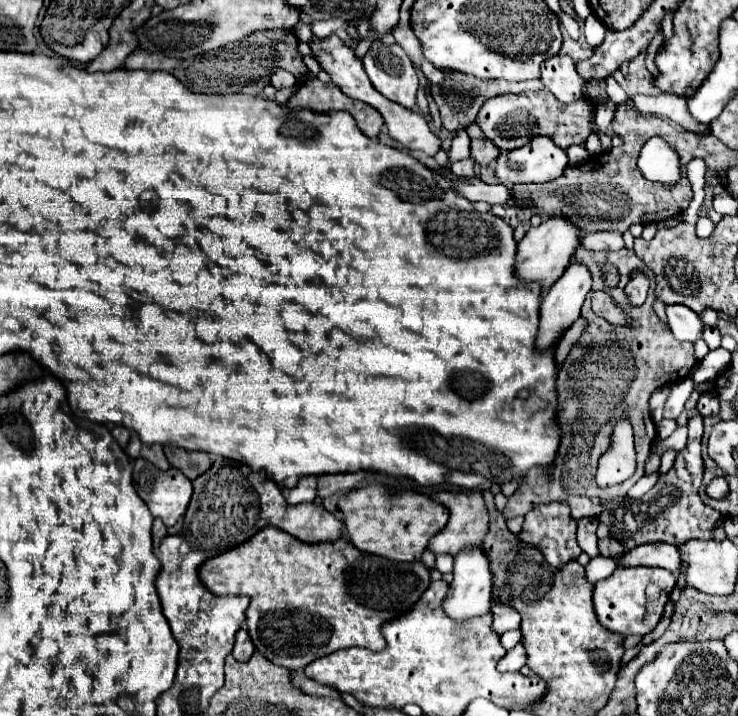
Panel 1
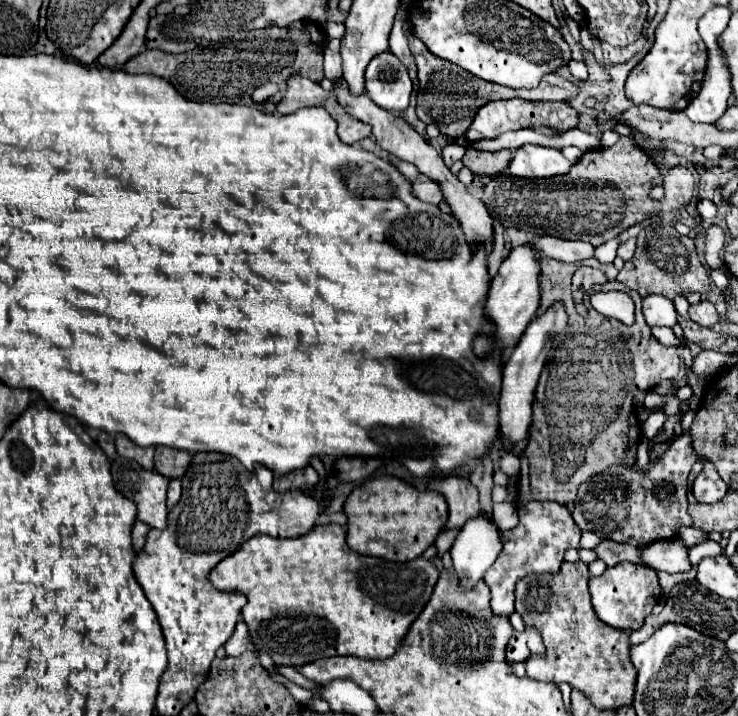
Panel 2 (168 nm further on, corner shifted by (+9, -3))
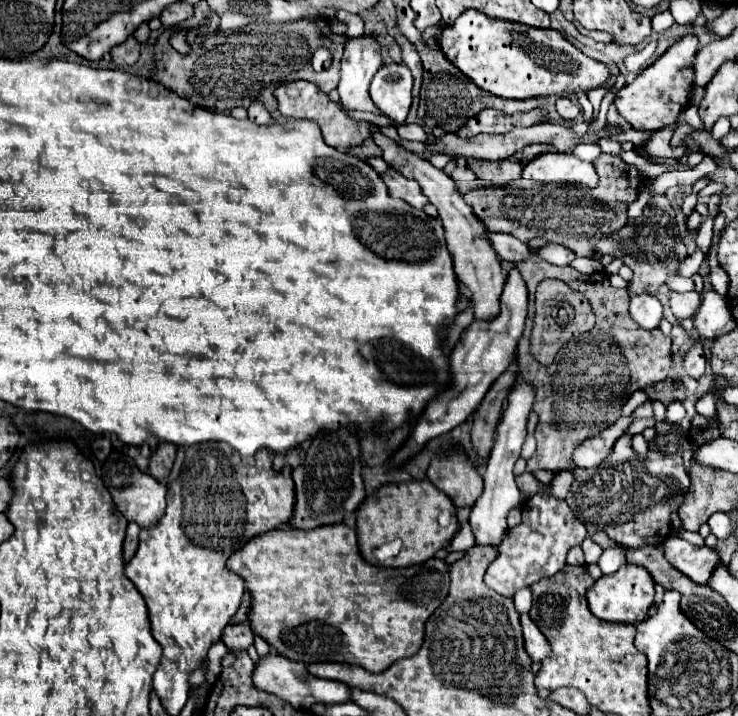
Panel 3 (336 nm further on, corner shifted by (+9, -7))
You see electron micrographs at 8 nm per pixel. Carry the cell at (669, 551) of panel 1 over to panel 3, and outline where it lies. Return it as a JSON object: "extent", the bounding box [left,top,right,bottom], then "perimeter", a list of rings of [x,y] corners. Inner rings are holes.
{"extent":[662,536,720,584],"perimeter":[[[670,536],[668,540],[664,540],[662,546],[666,560],[696,584],[706,584],[714,564],[718,564],[720,560],[712,548],[698,548],[678,536]]]}

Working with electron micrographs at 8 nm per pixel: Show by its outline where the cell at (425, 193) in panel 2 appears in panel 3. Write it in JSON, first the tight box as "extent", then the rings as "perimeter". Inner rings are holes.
{"extent":[382,168,428,210],"perimeter":[[[392,168],[388,172],[384,172],[382,176],[384,176],[384,182],[388,184],[388,190],[392,192],[392,198],[400,198],[400,200],[408,202],[410,206],[414,206],[416,210],[422,210],[428,204],[428,198],[422,194],[420,184],[416,180],[408,180]]]}

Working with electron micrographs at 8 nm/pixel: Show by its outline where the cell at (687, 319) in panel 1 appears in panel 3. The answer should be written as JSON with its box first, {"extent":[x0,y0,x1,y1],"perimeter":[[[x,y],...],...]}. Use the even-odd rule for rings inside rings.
{"extent":[630,294,664,330],"perimeter":[[[640,294],[640,296],[632,296],[630,300],[630,316],[644,330],[654,330],[660,326],[660,320],[664,318],[664,308],[656,296]]]}

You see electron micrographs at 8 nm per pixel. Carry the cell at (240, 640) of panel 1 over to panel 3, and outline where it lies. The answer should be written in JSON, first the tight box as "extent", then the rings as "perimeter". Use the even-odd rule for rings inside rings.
{"extent":[222,624,254,652],"perimeter":[[[228,624],[228,628],[224,628],[222,632],[222,642],[230,652],[240,652],[252,646],[254,634],[248,624]]]}

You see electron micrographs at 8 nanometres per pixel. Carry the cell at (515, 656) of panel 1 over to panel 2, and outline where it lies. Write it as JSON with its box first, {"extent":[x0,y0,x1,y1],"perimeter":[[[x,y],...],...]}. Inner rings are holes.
{"extent":[506,628,544,664],"perimeter":[[[524,628],[524,632],[514,632],[514,636],[510,638],[508,650],[506,650],[506,658],[510,664],[516,662],[524,662],[534,654],[544,654],[544,642],[540,640],[540,632],[536,632],[536,628]]]}

